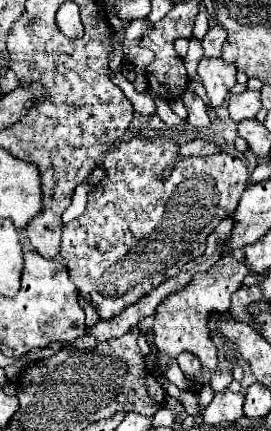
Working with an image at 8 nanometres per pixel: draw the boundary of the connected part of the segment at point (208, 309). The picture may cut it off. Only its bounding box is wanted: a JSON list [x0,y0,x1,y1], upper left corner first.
[153,255,249,371]

